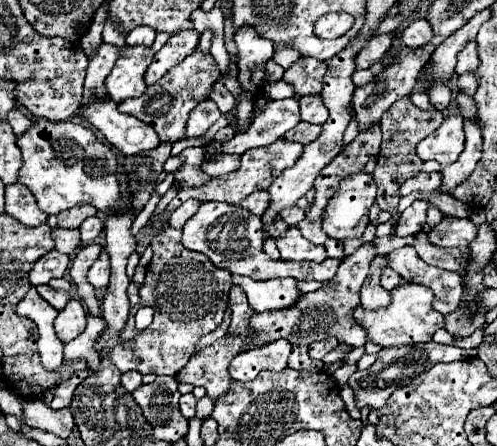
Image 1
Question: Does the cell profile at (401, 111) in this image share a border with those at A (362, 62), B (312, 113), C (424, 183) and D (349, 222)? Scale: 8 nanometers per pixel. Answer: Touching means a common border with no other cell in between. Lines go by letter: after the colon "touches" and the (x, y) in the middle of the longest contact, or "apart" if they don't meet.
A: apart
B: apart
C: touches (407, 181)
D: touches (376, 187)

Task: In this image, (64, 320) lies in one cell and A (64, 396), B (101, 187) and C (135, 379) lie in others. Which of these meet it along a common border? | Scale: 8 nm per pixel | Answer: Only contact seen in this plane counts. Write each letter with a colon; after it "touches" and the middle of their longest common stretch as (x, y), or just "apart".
A: apart
B: apart
C: apart

